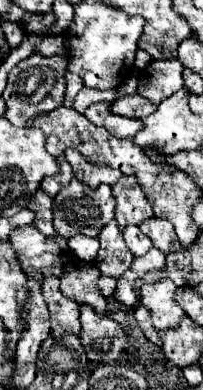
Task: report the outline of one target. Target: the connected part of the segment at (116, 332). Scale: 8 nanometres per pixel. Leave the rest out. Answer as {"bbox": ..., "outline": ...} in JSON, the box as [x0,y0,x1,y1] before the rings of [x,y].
{"bbox":[80,306,128,364],"outline":[[[80,306],[80,322],[82,322],[80,342],[90,362],[96,364],[112,362],[118,360],[118,356],[126,350],[128,346],[126,332],[118,326],[118,322],[110,320],[108,316],[100,316],[86,306]]]}

